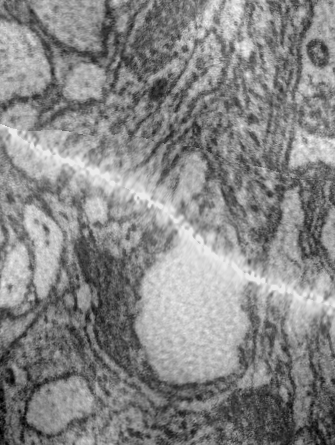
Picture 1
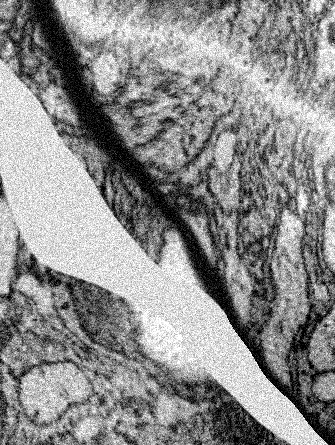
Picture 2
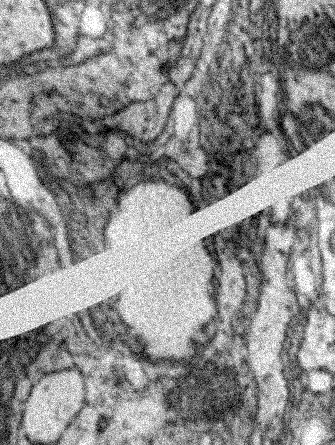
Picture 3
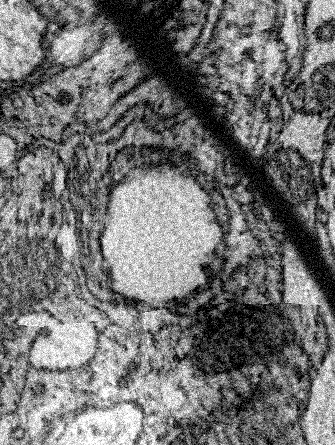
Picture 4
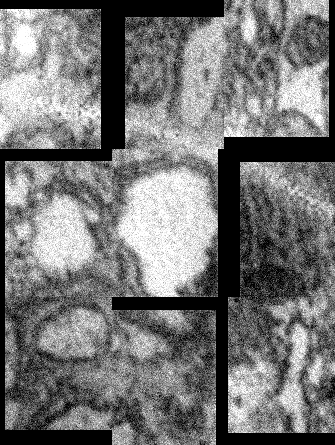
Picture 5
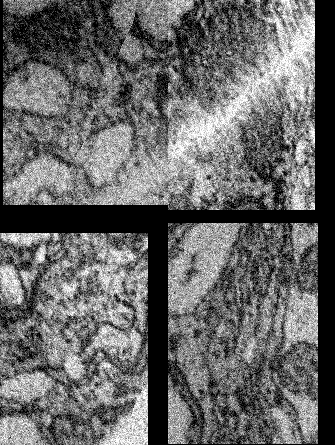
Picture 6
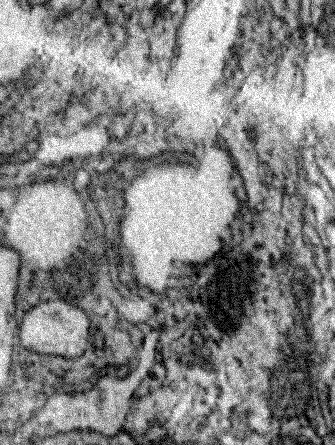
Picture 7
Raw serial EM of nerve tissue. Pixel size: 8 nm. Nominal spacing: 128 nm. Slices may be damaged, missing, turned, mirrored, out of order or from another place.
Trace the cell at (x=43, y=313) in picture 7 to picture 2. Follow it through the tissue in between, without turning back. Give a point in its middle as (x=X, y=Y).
(x=52, y=385)

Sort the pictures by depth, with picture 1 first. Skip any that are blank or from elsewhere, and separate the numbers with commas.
1, 2, 3, 4, 5, 6, 7

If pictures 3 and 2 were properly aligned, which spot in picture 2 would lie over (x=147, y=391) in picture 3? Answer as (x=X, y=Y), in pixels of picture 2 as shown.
(x=179, y=411)

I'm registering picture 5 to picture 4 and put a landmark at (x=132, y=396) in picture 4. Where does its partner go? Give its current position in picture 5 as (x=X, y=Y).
(x=116, y=438)

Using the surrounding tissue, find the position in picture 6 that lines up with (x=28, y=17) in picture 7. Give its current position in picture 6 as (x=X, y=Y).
(x=9, y=257)

